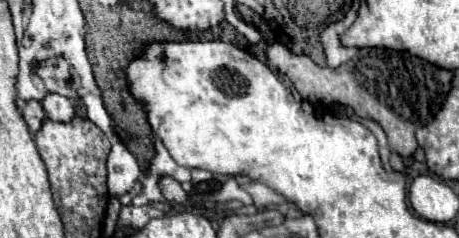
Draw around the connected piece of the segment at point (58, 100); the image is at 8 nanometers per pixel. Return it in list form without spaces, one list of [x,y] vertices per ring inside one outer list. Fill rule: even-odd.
[[[47,93],[41,101],[43,109],[45,109],[45,115],[53,121],[71,121],[75,117],[75,111],[73,111],[73,105],[67,97],[63,95],[57,95],[57,93]]]

